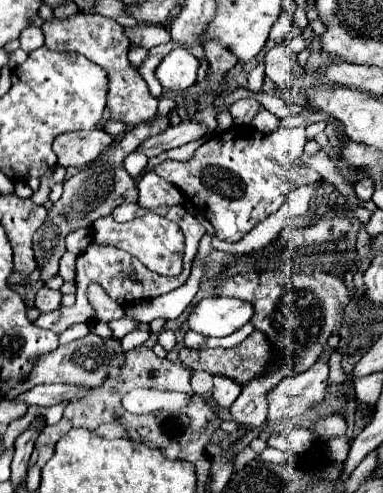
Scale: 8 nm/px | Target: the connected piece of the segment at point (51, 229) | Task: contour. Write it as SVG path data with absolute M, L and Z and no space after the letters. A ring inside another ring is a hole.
M177 107L171 109L169 115L157 115L151 121L135 125L115 145L111 145L105 153L101 153L99 159L93 161L93 165L85 167L83 171L79 171L77 175L73 175L71 179L65 181L61 199L57 203L53 203L53 207L49 209L47 221L39 227L39 233L35 233L35 259L37 259L39 265L43 265L41 281L51 279L57 273L59 259L67 251L65 249L65 235L67 233L71 233L77 227L89 227L89 225L93 225L95 219L99 219L103 215L109 215L111 209L115 209L115 205L135 203L137 201L137 187L135 187L133 179L129 177L129 173L123 167L123 159L129 153L133 153L147 137L163 133L169 127L171 117L173 117L175 111L177 111Z

